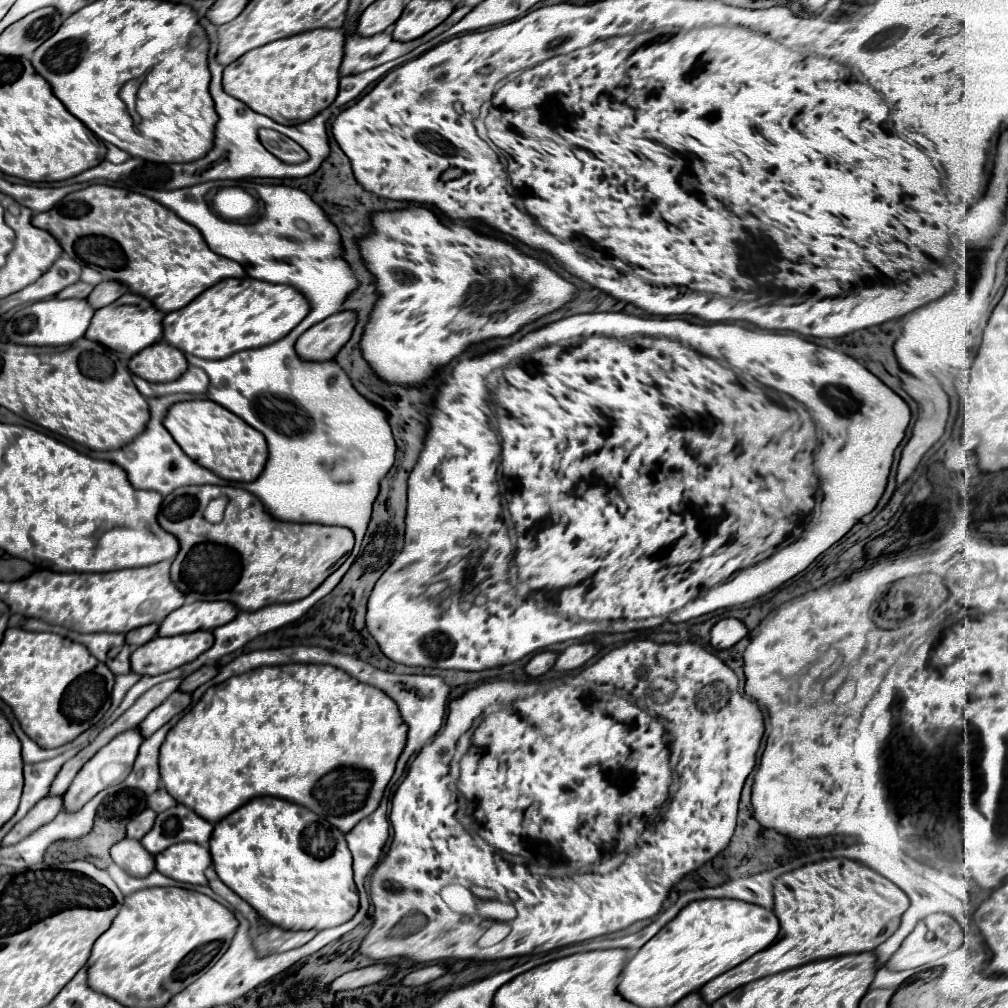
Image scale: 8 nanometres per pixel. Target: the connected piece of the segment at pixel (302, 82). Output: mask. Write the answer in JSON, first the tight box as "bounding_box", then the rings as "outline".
{"bounding_box":[224,28,346,126],"outline":[[[318,28],[318,30],[308,30],[304,34],[294,34],[290,38],[274,40],[266,46],[254,48],[224,68],[224,92],[242,100],[254,112],[270,116],[272,120],[280,124],[292,126],[292,124],[310,120],[312,116],[328,108],[338,94],[338,78],[340,78],[338,68],[344,58],[344,40],[346,40],[346,34],[342,30]]]}

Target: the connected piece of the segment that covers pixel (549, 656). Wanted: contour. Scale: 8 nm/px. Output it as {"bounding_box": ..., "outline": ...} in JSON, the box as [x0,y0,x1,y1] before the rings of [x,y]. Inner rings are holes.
{"bounding_box":[526,650,558,676],"outline":[[[550,650],[536,654],[536,656],[526,664],[526,674],[528,674],[528,676],[542,676],[542,674],[546,674],[546,672],[554,666],[556,658],[558,658],[558,654],[556,654],[556,652],[550,652]]]}

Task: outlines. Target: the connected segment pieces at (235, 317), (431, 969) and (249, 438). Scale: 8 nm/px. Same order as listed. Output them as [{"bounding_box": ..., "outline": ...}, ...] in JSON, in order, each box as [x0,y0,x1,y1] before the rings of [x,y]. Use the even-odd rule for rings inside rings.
[{"bounding_box":[164,278,310,358],"outline":[[[226,278],[198,298],[194,298],[182,310],[166,314],[164,340],[180,348],[182,352],[200,358],[228,358],[246,348],[268,346],[284,338],[294,326],[298,326],[310,312],[308,300],[292,286],[276,286],[254,278]]]},{"bounding_box":[402,964,446,986],"outline":[[[438,964],[422,966],[422,968],[406,974],[404,980],[402,980],[402,984],[404,986],[420,986],[420,984],[426,984],[426,982],[432,982],[432,980],[440,978],[444,972],[446,972],[446,968],[444,966],[438,966]]]},{"bounding_box":[164,400,268,482],"outline":[[[212,400],[176,402],[164,418],[164,428],[194,462],[230,482],[256,480],[268,460],[266,438],[258,430],[248,426],[242,418],[238,418],[230,410],[224,410]]]}]

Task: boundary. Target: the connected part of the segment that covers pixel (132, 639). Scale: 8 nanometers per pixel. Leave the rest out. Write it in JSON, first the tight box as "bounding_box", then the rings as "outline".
{"bounding_box":[126,624,158,648],"outline":[[[148,624],[148,626],[140,626],[140,628],[132,630],[132,632],[128,632],[128,634],[126,634],[128,646],[138,648],[138,646],[150,642],[150,640],[156,636],[156,628],[158,628],[158,624]]]}

